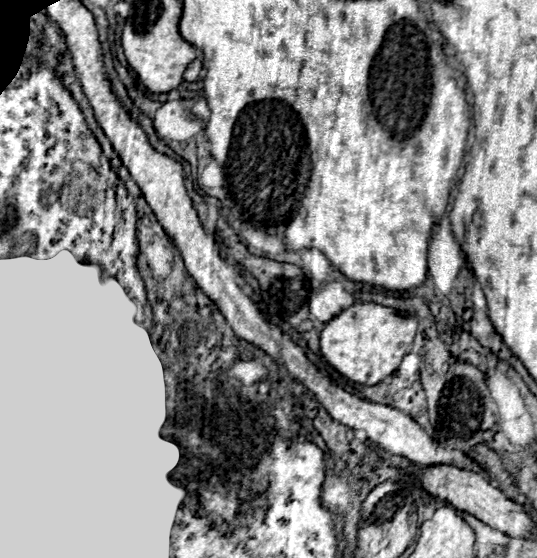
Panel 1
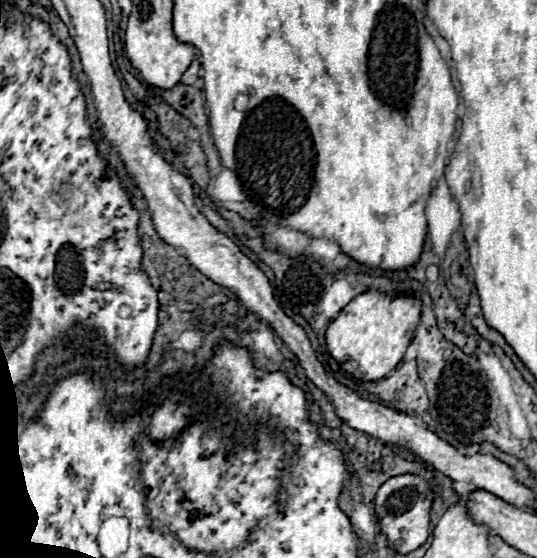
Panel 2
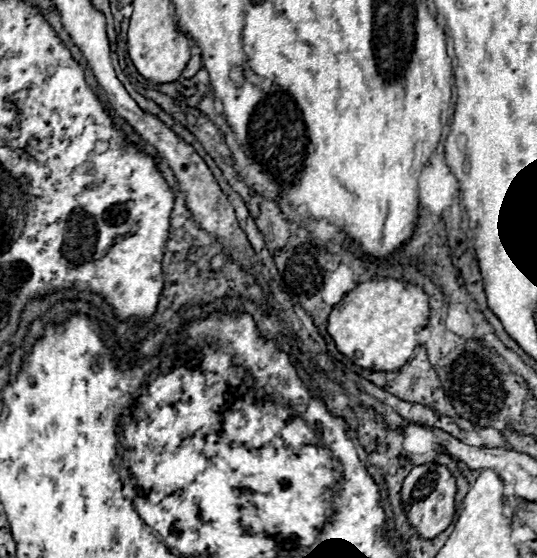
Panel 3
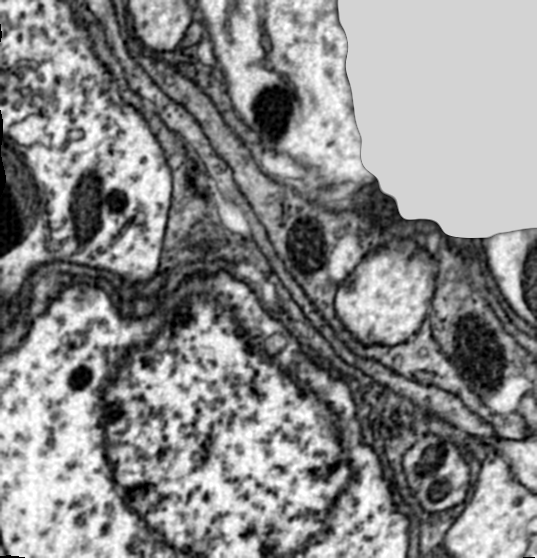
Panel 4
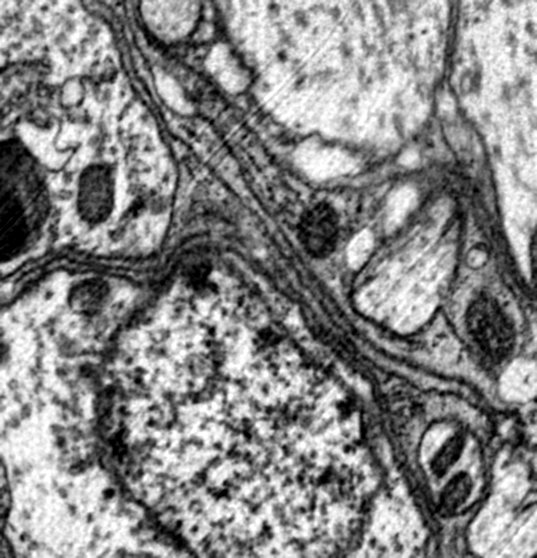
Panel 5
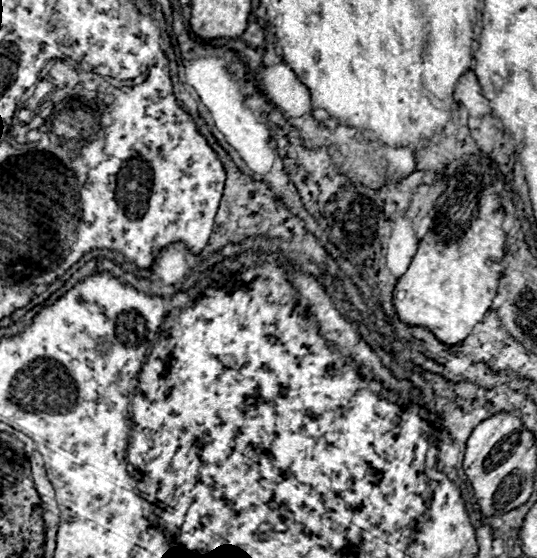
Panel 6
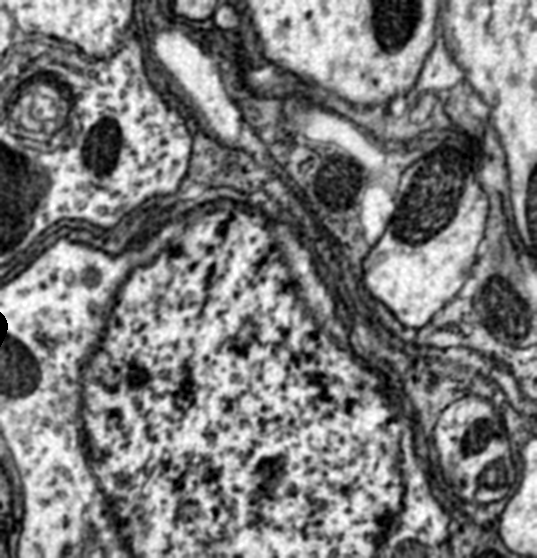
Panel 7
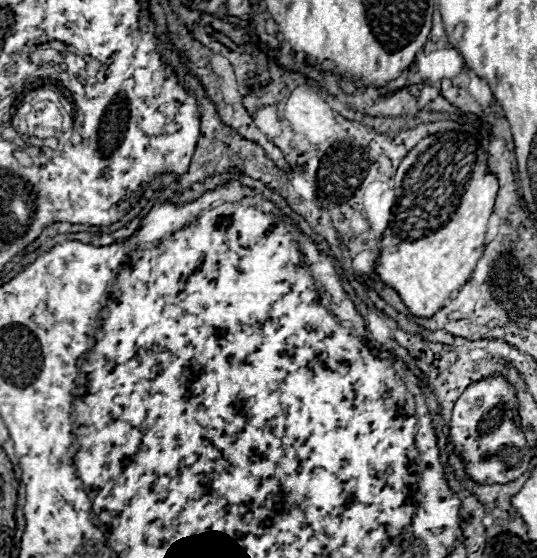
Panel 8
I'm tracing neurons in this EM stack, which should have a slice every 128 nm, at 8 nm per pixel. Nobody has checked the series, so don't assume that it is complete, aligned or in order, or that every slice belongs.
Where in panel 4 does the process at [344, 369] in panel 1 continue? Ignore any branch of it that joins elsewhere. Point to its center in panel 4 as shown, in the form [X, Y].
[383, 302]

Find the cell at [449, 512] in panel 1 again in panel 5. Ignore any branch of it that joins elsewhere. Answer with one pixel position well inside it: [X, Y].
[504, 538]

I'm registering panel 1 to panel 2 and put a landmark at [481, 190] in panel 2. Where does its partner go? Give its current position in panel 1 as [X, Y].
[486, 200]

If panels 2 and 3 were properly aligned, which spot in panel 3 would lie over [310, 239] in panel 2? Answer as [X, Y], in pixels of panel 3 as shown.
[306, 238]

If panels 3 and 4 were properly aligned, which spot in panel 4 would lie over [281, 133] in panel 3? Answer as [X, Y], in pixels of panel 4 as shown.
[271, 121]

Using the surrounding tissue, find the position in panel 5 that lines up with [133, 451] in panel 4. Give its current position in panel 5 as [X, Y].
[145, 446]

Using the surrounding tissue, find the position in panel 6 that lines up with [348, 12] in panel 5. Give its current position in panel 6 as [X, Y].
[371, 34]

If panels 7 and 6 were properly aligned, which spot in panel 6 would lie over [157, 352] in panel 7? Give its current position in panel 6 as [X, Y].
[190, 371]

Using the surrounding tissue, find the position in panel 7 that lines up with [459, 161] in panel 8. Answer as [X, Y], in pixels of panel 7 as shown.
[461, 168]

